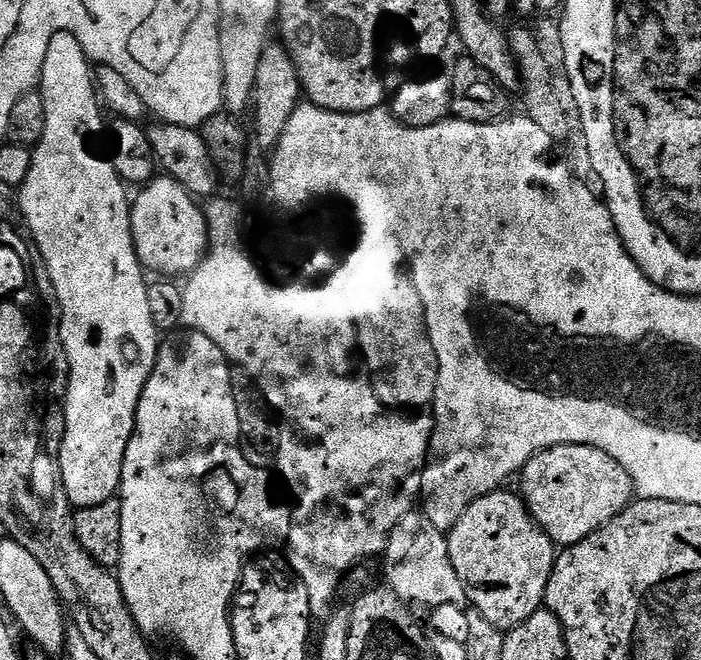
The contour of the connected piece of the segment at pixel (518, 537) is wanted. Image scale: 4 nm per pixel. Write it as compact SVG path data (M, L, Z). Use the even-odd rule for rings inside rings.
M497 490L478 498L446 533L450 562L458 570L467 603L495 628L516 628L530 614L541 611L557 545L553 544L528 513L515 491Z

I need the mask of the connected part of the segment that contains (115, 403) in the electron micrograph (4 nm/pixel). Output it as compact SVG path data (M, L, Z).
M55 32L46 46L46 62L42 62L38 91L42 102L46 106L46 126L42 130L42 138L34 146L30 174L26 174L26 182L20 185L18 196L18 212L30 233L36 250L44 259L44 265L48 271L48 277L52 283L52 289L56 292L56 306L60 310L60 341L64 347L64 356L68 359L68 386L64 389L62 407L64 409L64 435L60 441L60 483L63 495L73 509L98 506L98 502L106 502L113 499L119 493L120 480L122 479L122 466L126 458L128 443L132 437L132 431L136 425L136 411L138 402L142 398L142 390L150 378L150 374L156 365L156 353L160 351L162 343L161 333L154 326L154 318L150 318L150 306L146 302L146 290L149 281L144 280L146 270L140 265L136 257L134 242L132 241L132 209L130 207L130 192L114 166L108 161L107 155L96 153L92 145L92 139L101 135L102 120L100 124L100 112L102 104L98 99L98 89L94 79L94 68L87 54L82 50L82 42L74 38L69 32Z

